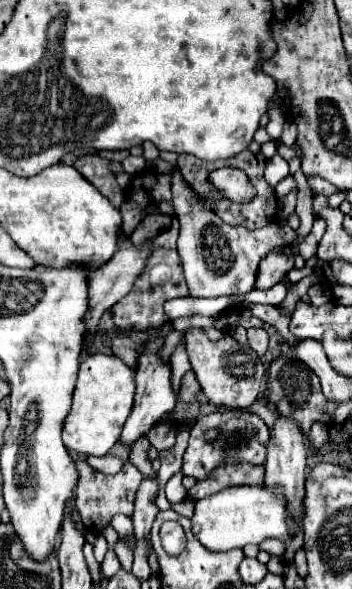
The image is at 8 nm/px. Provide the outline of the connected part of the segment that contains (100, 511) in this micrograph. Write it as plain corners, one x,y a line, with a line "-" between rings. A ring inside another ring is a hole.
78,459
76,461
76,468
79,470
79,486
77,486
77,496
75,496
75,506
81,514
81,520
87,528
91,530
103,530
111,518
115,514
125,514
125,516
131,516
133,512
133,502
135,502
135,492
139,490
139,484
143,480
143,474
137,470
131,462
127,462
123,466
123,470
115,476
107,476
107,474
101,474
97,470
93,470
89,466
85,459

